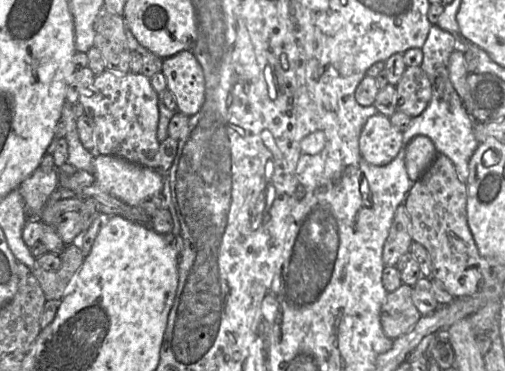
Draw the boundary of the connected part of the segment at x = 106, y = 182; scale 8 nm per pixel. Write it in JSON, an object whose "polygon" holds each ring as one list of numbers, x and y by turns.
{"polygon":[[95,155,93,159,95,183,121,201,136,206,155,194,162,194,164,175,119,156]]}

